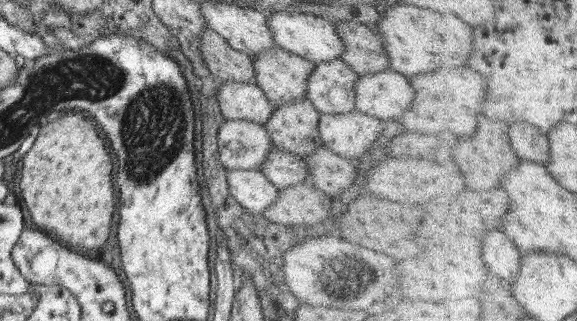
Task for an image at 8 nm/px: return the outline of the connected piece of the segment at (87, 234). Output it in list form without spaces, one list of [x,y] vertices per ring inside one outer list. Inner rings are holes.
[[[81,112],[62,113],[55,122],[41,128],[37,142],[27,152],[27,156],[22,156],[21,162],[23,169],[19,188],[33,224],[44,232],[51,230],[59,236],[57,240],[67,240],[67,243],[75,244],[76,248],[97,250],[103,247],[109,238],[115,214],[115,194],[111,184],[113,162],[105,148],[105,140],[101,140],[97,134],[91,118]]]

